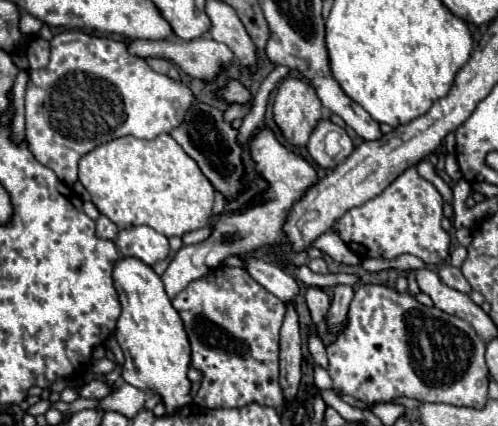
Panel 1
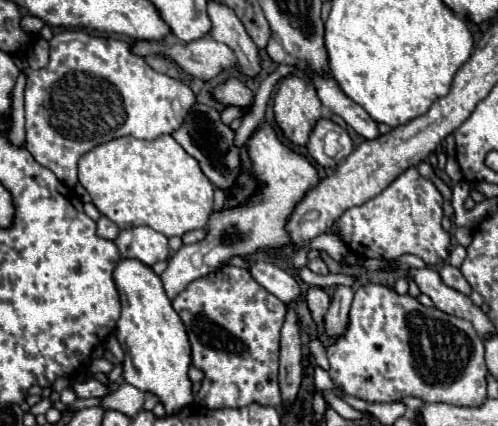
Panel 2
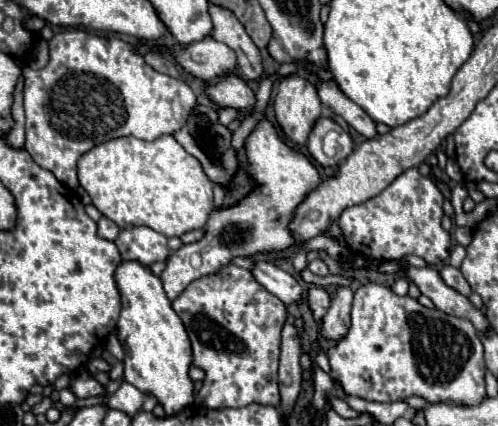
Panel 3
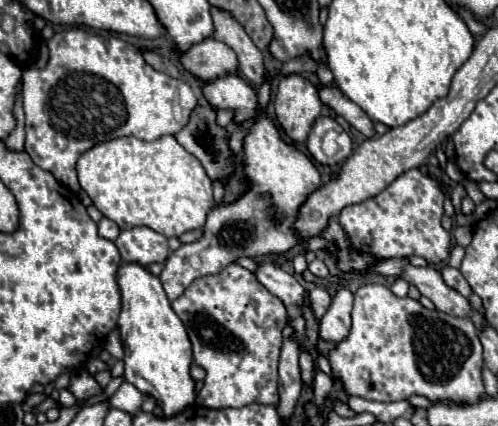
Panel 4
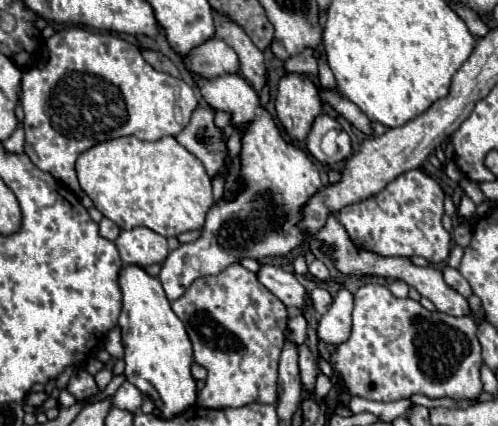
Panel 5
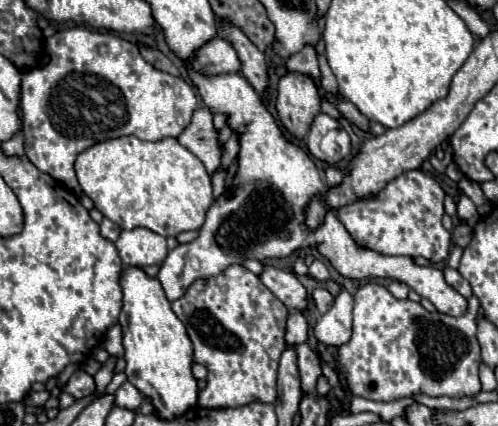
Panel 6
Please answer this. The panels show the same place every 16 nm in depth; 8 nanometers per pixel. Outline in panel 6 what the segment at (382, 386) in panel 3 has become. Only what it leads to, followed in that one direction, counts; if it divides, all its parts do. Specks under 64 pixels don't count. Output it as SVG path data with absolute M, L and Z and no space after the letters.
M372 282L364 284L354 294L352 336L346 344L338 348L336 372L344 376L346 386L354 396L362 396L376 402L390 402L414 394L450 396L450 398L476 396L482 390L478 378L478 366L482 364L482 358L480 358L480 344L476 340L478 310L480 310L480 300L476 296L468 300L468 312L464 316L454 318L442 312L428 312L426 308L420 306L420 302L412 302L408 298L398 300L388 292L386 286Z

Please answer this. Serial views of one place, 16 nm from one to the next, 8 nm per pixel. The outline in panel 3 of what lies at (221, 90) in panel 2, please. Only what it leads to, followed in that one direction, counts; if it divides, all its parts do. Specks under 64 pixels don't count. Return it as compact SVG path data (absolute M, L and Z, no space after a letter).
M228 76L216 86L208 88L208 96L222 108L238 108L240 118L246 118L254 108L254 92L246 86L244 80L236 76Z

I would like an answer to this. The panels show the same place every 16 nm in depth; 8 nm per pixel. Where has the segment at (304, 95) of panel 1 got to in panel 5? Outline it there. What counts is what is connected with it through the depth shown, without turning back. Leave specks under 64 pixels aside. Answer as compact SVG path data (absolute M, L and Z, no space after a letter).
M302 74L280 78L276 94L276 116L292 140L306 140L312 122L322 114L322 100L316 84Z

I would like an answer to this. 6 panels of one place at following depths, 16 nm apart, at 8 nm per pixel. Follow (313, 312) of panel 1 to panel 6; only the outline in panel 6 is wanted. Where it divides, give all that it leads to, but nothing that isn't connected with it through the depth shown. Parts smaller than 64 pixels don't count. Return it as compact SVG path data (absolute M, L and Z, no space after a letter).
M316 288L312 294L312 302L314 302L314 306L316 306L316 310L320 312L320 314L324 314L324 312L328 312L328 308L332 306L332 294L326 290L326 288Z

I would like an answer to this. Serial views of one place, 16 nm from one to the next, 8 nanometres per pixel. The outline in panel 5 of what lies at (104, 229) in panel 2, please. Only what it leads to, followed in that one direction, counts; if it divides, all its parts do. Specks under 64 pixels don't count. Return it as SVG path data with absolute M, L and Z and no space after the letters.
M102 218L102 222L98 226L100 226L100 236L104 236L106 240L116 240L120 234L120 228L108 218Z

